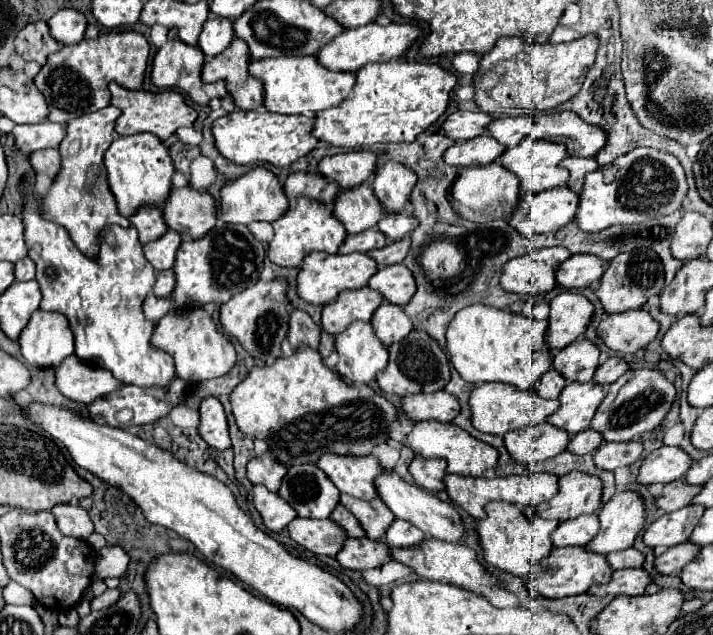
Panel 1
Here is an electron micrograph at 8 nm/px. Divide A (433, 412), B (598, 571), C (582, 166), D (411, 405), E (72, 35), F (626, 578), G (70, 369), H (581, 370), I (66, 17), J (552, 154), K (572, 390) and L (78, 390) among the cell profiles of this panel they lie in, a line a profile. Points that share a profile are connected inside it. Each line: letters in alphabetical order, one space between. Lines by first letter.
A D
B
C
E I
F
G L
H
J
K

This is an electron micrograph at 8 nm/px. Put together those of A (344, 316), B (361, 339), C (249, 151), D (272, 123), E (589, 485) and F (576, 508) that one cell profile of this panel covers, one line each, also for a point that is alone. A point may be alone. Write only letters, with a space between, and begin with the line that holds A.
A
B
C D
E F

